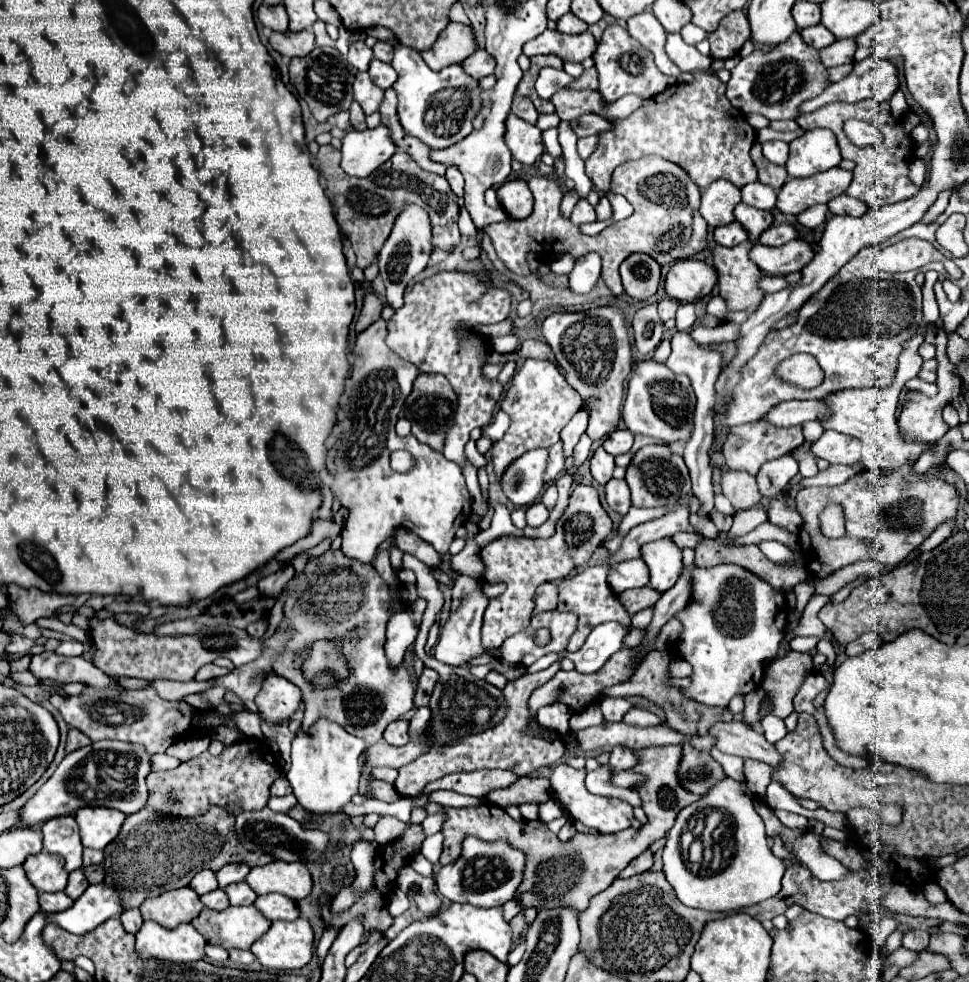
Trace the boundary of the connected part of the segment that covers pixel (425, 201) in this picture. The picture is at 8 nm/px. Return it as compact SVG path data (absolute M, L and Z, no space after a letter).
M322 145L318 155L320 173L326 179L326 189L334 201L336 207L336 221L344 235L348 235L348 241L352 243L352 249L356 253L356 265L360 269L368 267L374 261L374 255L382 249L384 241L388 239L392 231L392 223L396 215L400 213L404 203L416 203L424 207L430 215L432 223L432 243L440 249L452 249L460 241L458 231L458 197L450 189L448 181L440 175L424 171L408 153L394 153L392 159L388 159L380 169L376 169L370 177L358 179L350 177L340 167L340 149L332 145Z

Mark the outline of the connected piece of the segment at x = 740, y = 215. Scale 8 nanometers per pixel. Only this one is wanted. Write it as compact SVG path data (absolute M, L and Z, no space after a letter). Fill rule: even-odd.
M746 203L736 205L734 217L750 233L750 241L756 241L760 237L760 233L766 231L774 223L774 215L770 211L760 211L760 209L754 209L754 207L746 205Z

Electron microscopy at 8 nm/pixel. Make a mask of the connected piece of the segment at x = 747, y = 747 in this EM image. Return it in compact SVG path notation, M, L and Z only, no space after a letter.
M718 721L714 723L708 733L714 733L714 747L722 753L728 755L738 755L738 757L752 757L766 761L770 767L776 767L782 759L778 757L776 749L772 743L764 739L756 729L744 725L742 721Z

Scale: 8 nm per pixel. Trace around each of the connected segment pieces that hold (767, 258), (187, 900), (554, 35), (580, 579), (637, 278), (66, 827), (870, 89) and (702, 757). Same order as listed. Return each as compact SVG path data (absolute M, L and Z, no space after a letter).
M794 239L782 247L754 245L750 259L760 267L760 271L770 275L796 273L808 265L814 257L814 249L804 239Z
M190 887L174 889L168 893L162 893L160 897L146 899L140 905L144 921L156 921L166 929L174 929L182 923L190 923L200 911L204 909L198 893Z
M546 29L538 39L532 39L524 45L524 53L528 57L534 55L558 55L562 61L582 63L584 59L592 57L596 49L596 41L592 33L580 33L580 35L566 35L558 33L558 29Z
M608 565L604 567L588 567L586 571L574 575L574 577L566 577L562 583L560 583L560 597L558 597L558 609L560 611L574 611L578 613L578 629L576 633L570 637L570 643L568 643L568 651L578 651L582 649L588 633L600 625L600 623L606 623L606 621L620 621L620 623L630 623L630 615L626 613L626 609L620 605L616 593L608 587L608 581L606 581L606 573L608 573Z
M632 253L620 265L620 277L628 297L634 301L644 301L650 299L658 289L660 265L646 253Z
M72 815L54 817L42 825L44 849L48 853L60 855L66 861L66 869L74 871L82 867L82 843L78 835L78 825Z
M870 55L868 59L854 63L854 71L838 83L832 83L820 97L814 97L802 103L800 111L810 113L824 103L846 101L856 103L862 99L874 99L878 103L890 101L894 91L898 89L898 73L896 67L886 61Z
M684 745L678 775L680 783L692 793L706 793L714 783L726 777L722 765L710 753L698 753L694 745Z

